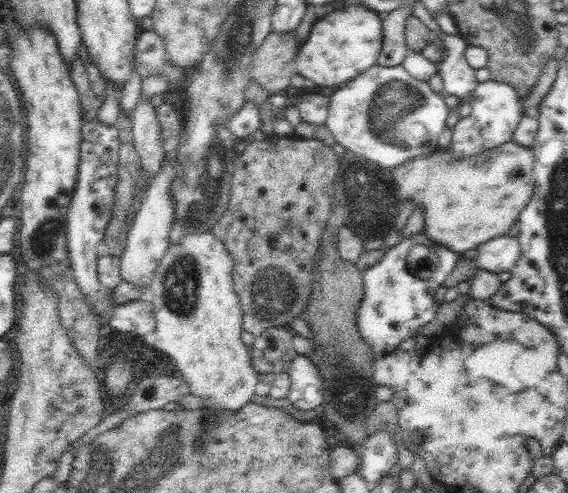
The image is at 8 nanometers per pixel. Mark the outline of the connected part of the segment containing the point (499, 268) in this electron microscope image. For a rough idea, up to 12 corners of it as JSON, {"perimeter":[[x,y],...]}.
{"perimeter":[[507,234],[480,244],[479,268],[507,276],[521,253]]}

